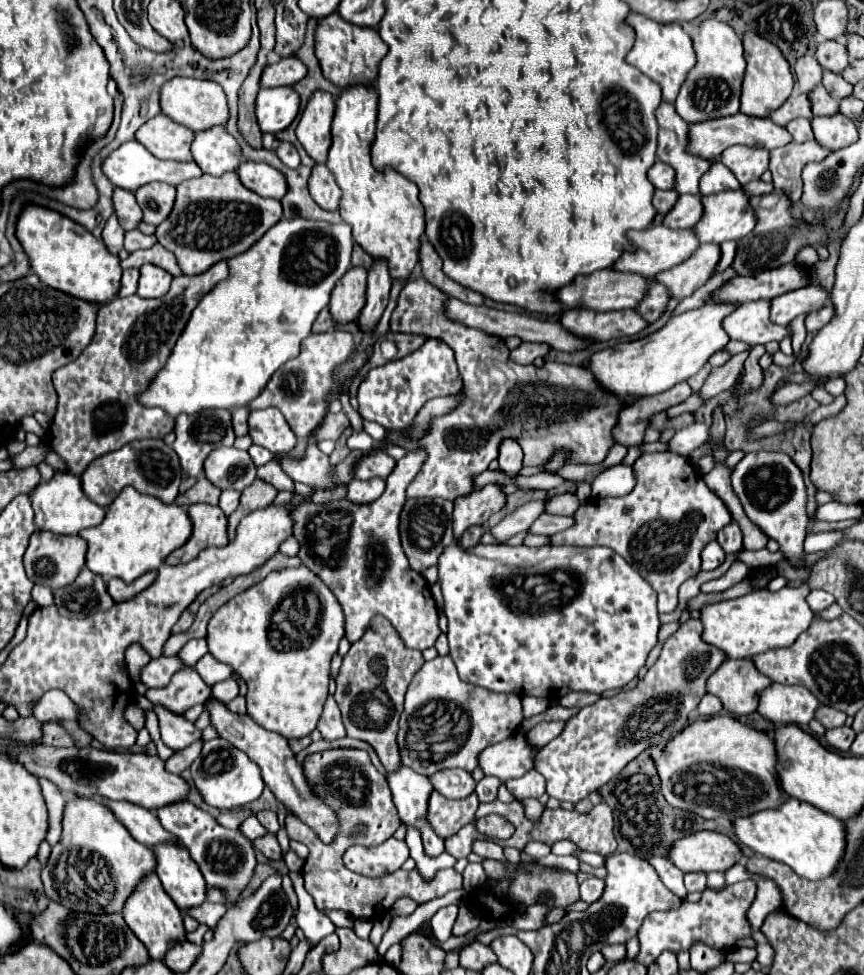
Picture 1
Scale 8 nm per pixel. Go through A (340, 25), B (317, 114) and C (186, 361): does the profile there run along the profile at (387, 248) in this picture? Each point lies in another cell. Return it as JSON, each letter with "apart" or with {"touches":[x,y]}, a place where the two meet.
{"A":{"touches":[357,83]},"B":{"touches":[330,130]},"C":{"touches":[350,229]}}

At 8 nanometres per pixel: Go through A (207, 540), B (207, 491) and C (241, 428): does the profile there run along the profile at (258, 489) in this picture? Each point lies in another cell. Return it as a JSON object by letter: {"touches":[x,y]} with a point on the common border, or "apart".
{"A":{"touches":[226,529]},"B":"apart","C":"apart"}

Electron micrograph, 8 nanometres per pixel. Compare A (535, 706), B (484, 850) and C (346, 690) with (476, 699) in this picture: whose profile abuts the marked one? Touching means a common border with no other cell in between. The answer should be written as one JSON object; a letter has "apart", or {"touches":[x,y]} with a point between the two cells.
{"A":{"touches":[521,708]},"B":"apart","C":{"touches":[402,711]}}

